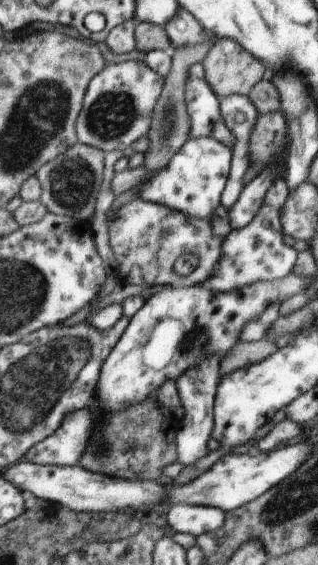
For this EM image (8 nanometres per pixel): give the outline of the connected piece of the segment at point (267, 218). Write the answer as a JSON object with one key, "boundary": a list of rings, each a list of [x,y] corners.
{"boundary":[[[285,171],[281,177],[268,189],[264,204],[257,217],[243,229],[232,230],[224,237],[221,246],[221,259],[217,269],[210,277],[207,287],[215,292],[230,292],[247,284],[262,280],[284,278],[288,276],[296,264],[298,251],[284,243],[283,228],[279,219],[280,208],[285,205],[289,190],[285,183]]]}

